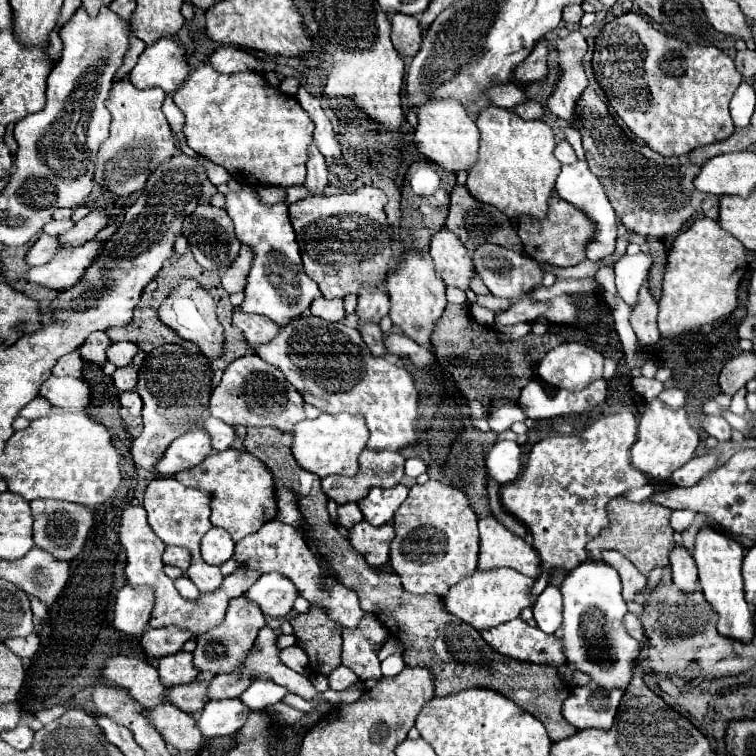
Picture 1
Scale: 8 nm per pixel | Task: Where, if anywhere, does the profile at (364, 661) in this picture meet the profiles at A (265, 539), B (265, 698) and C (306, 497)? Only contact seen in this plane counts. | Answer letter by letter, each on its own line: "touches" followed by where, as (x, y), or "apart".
A: touches (356, 625)
B: apart
C: touches (379, 619)

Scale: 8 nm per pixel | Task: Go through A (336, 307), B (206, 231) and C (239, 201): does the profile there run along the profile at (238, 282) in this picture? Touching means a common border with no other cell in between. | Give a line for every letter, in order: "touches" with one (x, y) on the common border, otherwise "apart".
A: apart
B: touches (232, 261)
C: touches (251, 264)

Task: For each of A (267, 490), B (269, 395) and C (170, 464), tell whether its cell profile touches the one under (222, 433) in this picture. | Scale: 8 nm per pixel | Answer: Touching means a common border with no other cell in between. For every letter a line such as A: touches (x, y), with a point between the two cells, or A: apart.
A: touches (222, 450)
B: touches (222, 420)
C: touches (209, 437)

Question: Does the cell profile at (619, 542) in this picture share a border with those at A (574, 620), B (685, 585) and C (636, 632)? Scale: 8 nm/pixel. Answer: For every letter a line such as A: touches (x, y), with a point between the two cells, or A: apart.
A: touches (595, 560)
B: touches (671, 553)
C: apart

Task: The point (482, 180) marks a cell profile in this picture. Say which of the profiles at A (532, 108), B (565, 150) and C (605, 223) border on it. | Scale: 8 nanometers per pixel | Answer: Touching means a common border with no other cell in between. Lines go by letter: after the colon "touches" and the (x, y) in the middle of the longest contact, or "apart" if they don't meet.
A: touches (525, 118)
B: touches (555, 156)
C: touches (556, 179)

